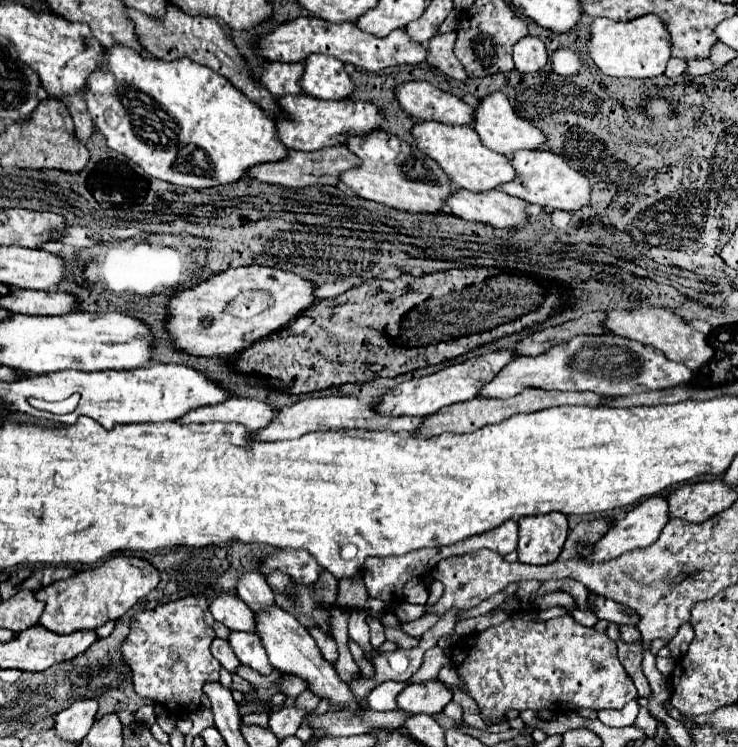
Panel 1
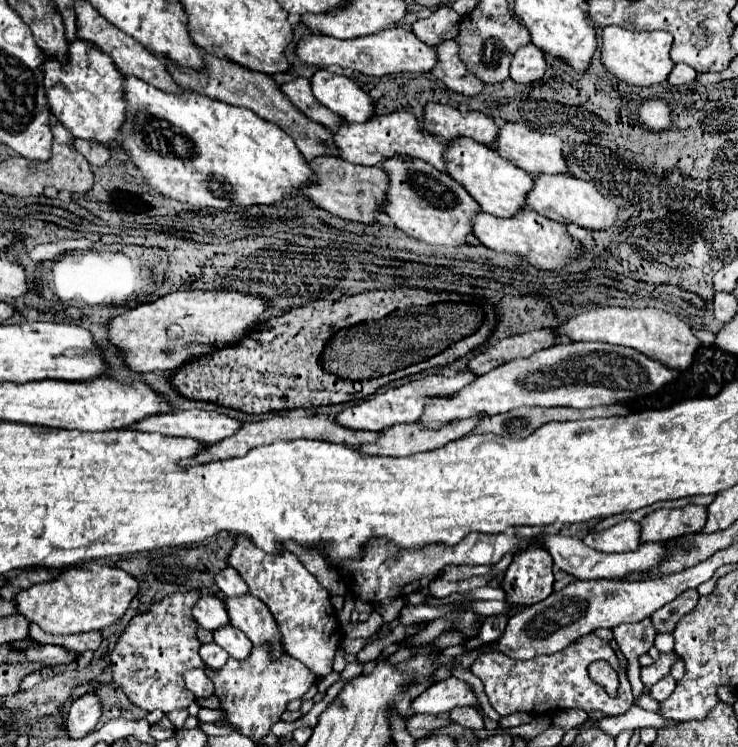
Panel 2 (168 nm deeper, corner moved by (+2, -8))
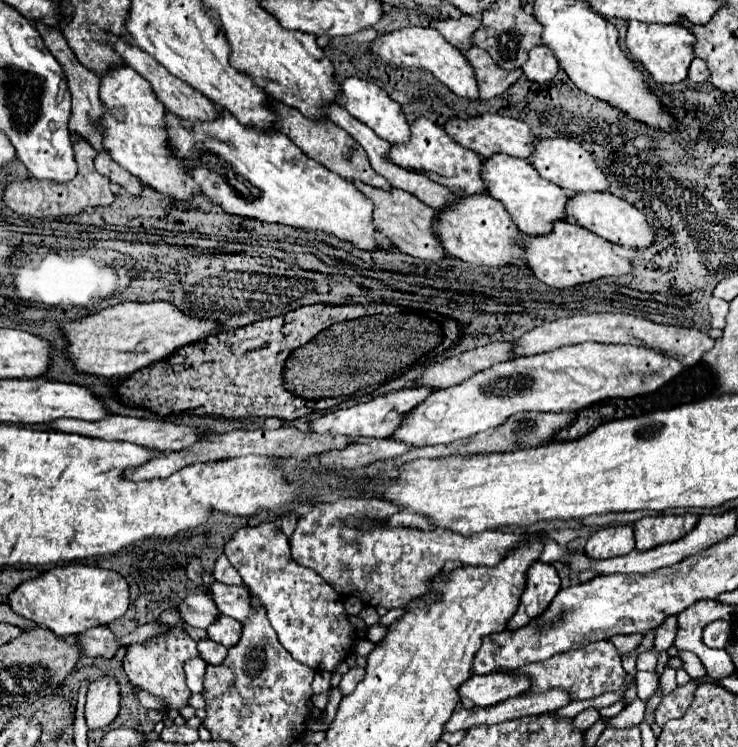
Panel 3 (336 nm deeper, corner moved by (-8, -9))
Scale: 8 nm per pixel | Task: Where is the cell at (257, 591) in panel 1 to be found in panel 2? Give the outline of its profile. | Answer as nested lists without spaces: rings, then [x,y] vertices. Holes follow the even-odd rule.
[[[225,567],[215,575],[215,585],[223,591],[223,595],[243,595],[247,593],[247,585],[241,579],[241,575],[233,567]]]

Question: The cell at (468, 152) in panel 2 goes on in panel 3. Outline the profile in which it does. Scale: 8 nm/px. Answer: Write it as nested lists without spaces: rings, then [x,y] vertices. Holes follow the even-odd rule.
[[[493,154],[491,158],[483,158],[481,180],[485,182],[487,194],[497,198],[505,206],[515,226],[525,234],[531,236],[547,234],[551,230],[551,222],[565,218],[565,204],[567,204],[565,192],[557,184],[543,180],[535,172],[535,168],[523,158],[505,154]]]

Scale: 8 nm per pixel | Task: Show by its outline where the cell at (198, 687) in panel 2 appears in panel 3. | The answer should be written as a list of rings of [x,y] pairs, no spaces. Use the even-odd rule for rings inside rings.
[[[201,658],[189,660],[185,664],[185,674],[187,674],[187,686],[191,692],[203,692],[203,676],[205,676],[205,668],[207,662],[203,662]]]

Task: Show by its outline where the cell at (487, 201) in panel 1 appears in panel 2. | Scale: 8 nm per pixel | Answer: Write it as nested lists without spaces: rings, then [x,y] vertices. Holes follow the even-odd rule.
[[[531,209],[519,211],[511,219],[493,217],[489,213],[475,215],[475,219],[473,219],[473,235],[485,247],[489,247],[493,251],[499,251],[499,253],[519,255],[521,259],[525,259],[531,267],[535,267],[539,271],[561,271],[565,265],[569,265],[573,259],[577,259],[581,255],[579,245],[575,245],[575,239],[567,233],[563,223],[541,217]]]

